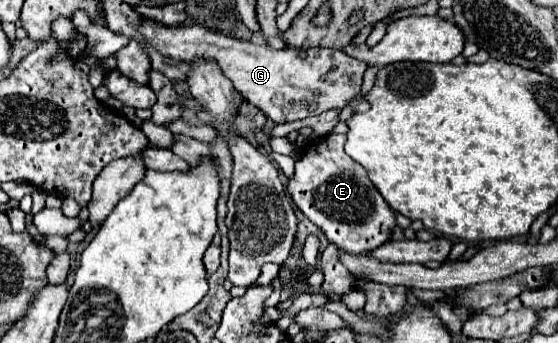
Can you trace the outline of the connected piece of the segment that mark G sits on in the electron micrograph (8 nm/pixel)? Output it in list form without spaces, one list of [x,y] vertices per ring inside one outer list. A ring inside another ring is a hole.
[[[145,19],[139,31],[153,47],[175,61],[191,61],[195,57],[215,59],[233,87],[251,105],[259,107],[273,123],[289,123],[311,115],[321,115],[329,109],[343,109],[361,93],[363,73],[367,71],[365,61],[355,59],[345,51],[323,47],[275,51],[271,47],[219,35],[203,25],[163,27],[161,23]]]

